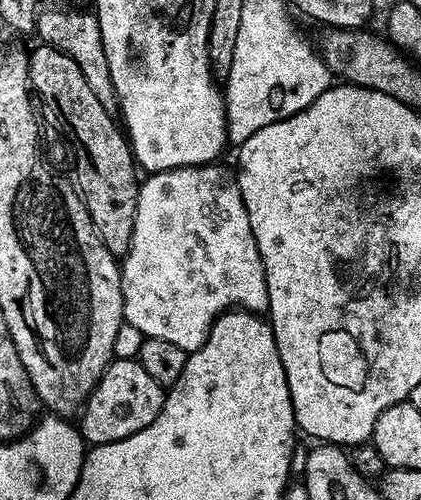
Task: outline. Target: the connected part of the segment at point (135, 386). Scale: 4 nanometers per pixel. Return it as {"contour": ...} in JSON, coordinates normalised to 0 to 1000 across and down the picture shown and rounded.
{"contour":[[[268,720],[221,774],[188,828],[185,856],[202,884],[211,892],[249,890],[356,854],[375,822],[385,822],[392,784],[392,772],[366,766],[366,758],[337,742],[330,720]]]}

